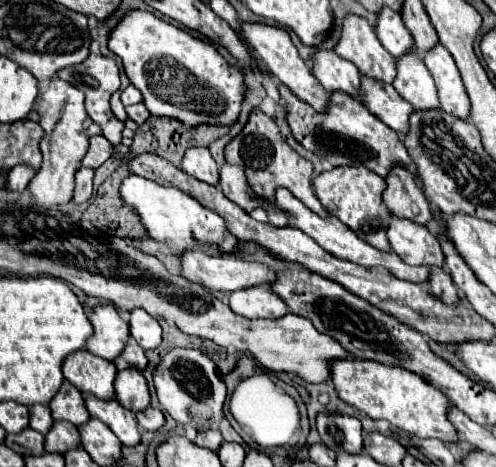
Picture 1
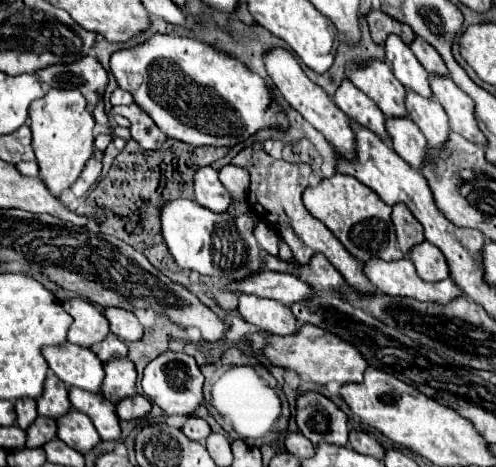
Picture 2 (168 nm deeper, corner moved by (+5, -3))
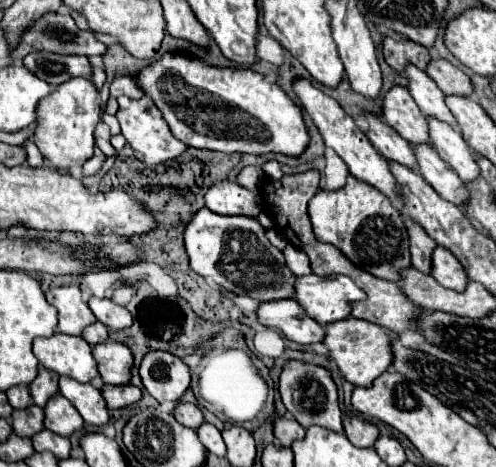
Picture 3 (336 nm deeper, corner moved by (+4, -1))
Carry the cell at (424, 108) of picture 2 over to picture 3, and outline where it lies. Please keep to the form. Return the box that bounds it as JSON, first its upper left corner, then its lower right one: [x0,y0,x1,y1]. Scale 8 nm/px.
[428,118,478,182]

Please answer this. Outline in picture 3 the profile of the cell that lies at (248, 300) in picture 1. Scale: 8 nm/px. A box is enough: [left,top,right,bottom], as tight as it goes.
[258,300,326,346]

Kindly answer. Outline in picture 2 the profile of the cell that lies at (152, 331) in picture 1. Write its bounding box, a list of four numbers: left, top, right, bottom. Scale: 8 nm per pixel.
[105,308,143,342]

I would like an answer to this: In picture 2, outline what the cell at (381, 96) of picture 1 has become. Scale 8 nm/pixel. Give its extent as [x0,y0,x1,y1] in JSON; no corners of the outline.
[385,116,427,168]

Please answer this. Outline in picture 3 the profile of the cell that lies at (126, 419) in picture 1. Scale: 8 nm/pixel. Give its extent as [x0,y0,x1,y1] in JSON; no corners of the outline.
[58,378,108,426]

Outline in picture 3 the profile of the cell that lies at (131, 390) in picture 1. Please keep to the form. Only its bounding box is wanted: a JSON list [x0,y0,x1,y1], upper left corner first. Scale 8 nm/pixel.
[92,338,134,386]

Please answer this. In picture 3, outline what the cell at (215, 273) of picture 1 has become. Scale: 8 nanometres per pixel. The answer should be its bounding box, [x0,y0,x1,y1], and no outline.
[296,274,366,324]

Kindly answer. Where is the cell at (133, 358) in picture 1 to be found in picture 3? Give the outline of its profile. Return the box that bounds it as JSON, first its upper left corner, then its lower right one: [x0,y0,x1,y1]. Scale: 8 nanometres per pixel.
[82,322,108,346]

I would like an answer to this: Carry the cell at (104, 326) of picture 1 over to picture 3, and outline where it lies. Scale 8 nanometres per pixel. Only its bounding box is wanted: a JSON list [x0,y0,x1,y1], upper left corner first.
[44,286,96,336]

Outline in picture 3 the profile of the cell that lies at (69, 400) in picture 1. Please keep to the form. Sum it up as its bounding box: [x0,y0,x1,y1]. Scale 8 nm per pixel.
[30,368,58,406]

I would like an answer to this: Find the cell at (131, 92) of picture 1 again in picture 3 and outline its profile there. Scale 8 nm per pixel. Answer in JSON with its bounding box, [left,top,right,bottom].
[110,76,144,98]

